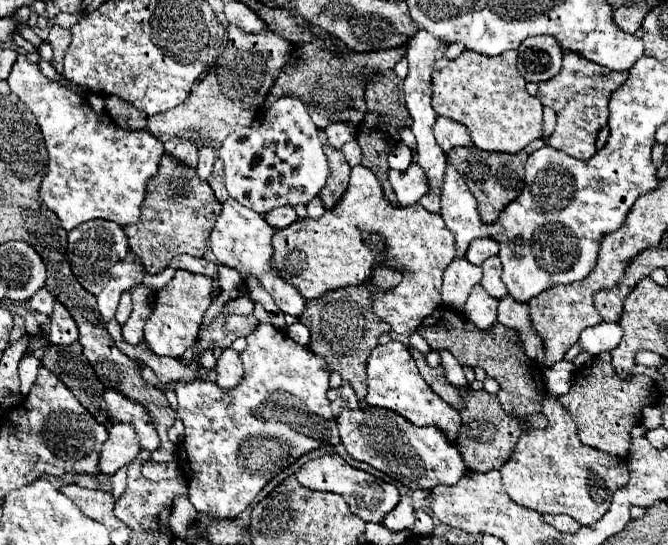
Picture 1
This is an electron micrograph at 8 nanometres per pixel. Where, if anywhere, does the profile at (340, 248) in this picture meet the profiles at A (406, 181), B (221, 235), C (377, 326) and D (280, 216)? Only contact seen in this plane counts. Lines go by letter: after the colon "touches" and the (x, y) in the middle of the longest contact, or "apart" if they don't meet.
A: touches (409, 205)
B: touches (278, 272)
C: touches (372, 299)
D: touches (287, 226)

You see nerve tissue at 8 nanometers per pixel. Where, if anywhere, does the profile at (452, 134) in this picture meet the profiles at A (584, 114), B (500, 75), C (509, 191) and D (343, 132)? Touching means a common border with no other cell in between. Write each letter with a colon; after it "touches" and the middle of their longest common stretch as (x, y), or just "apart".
A: apart
B: touches (459, 123)
C: touches (459, 146)
D: apart

